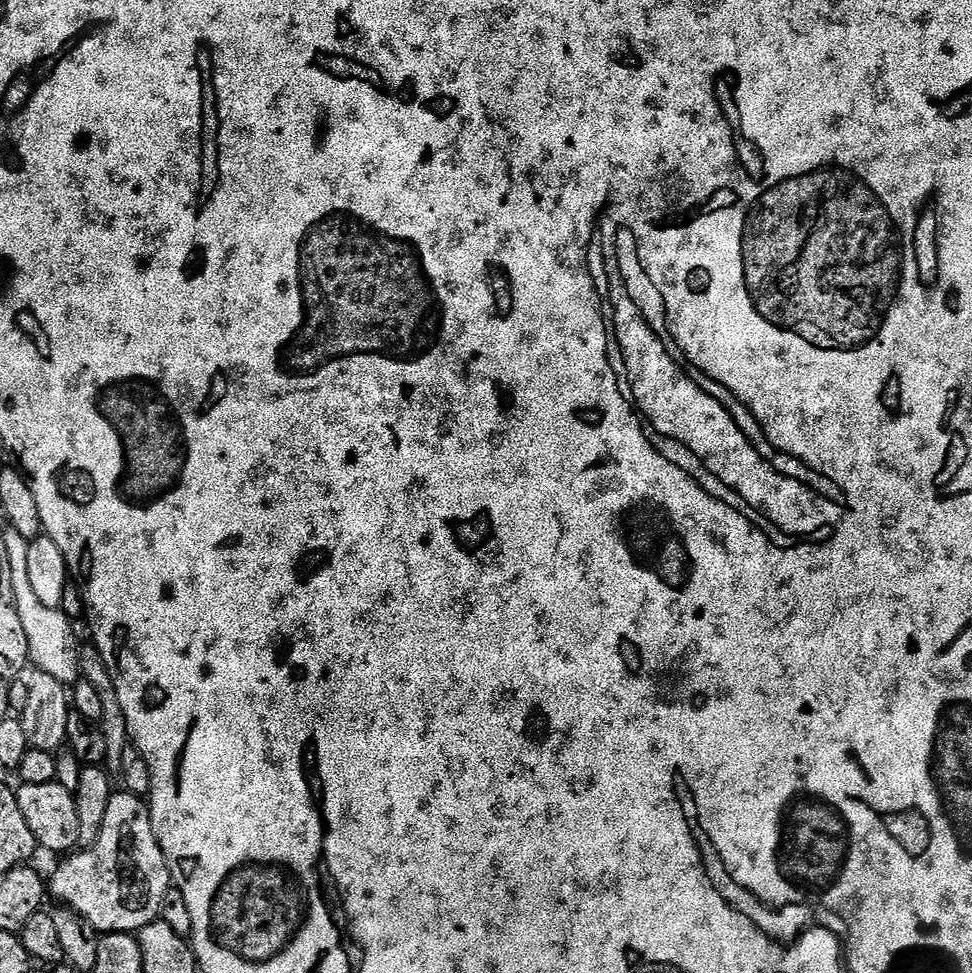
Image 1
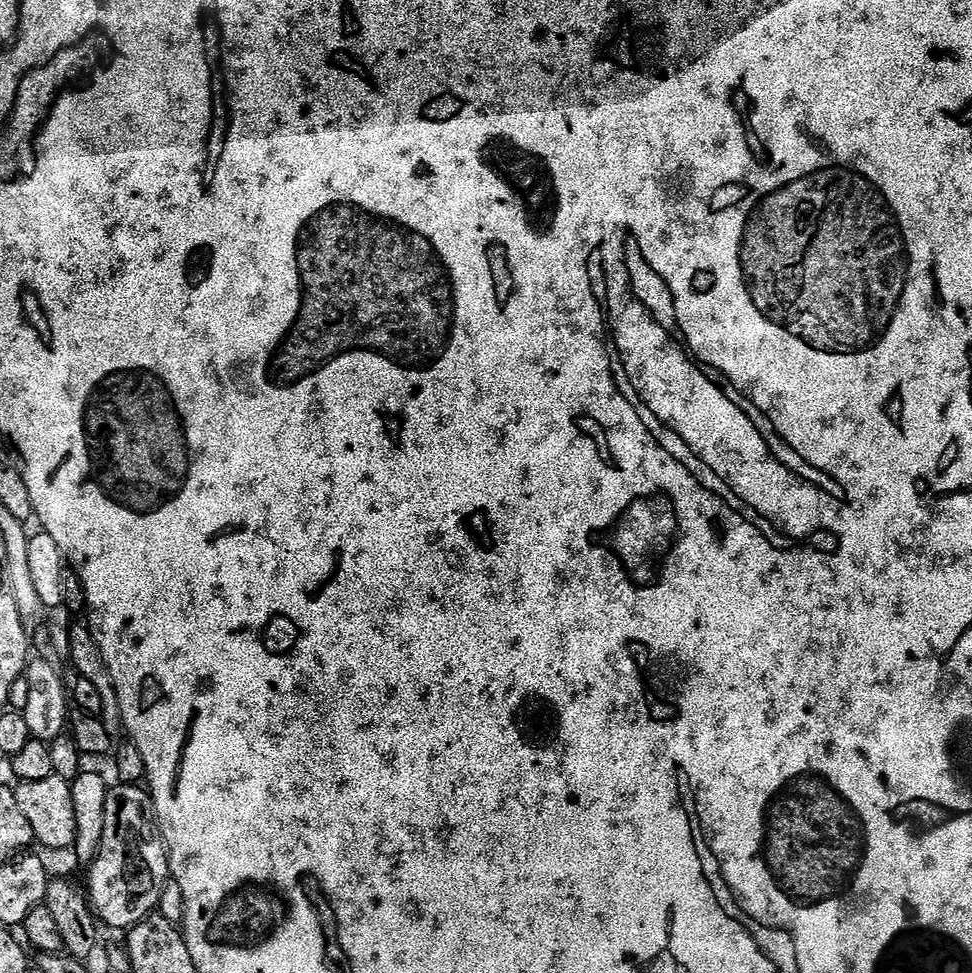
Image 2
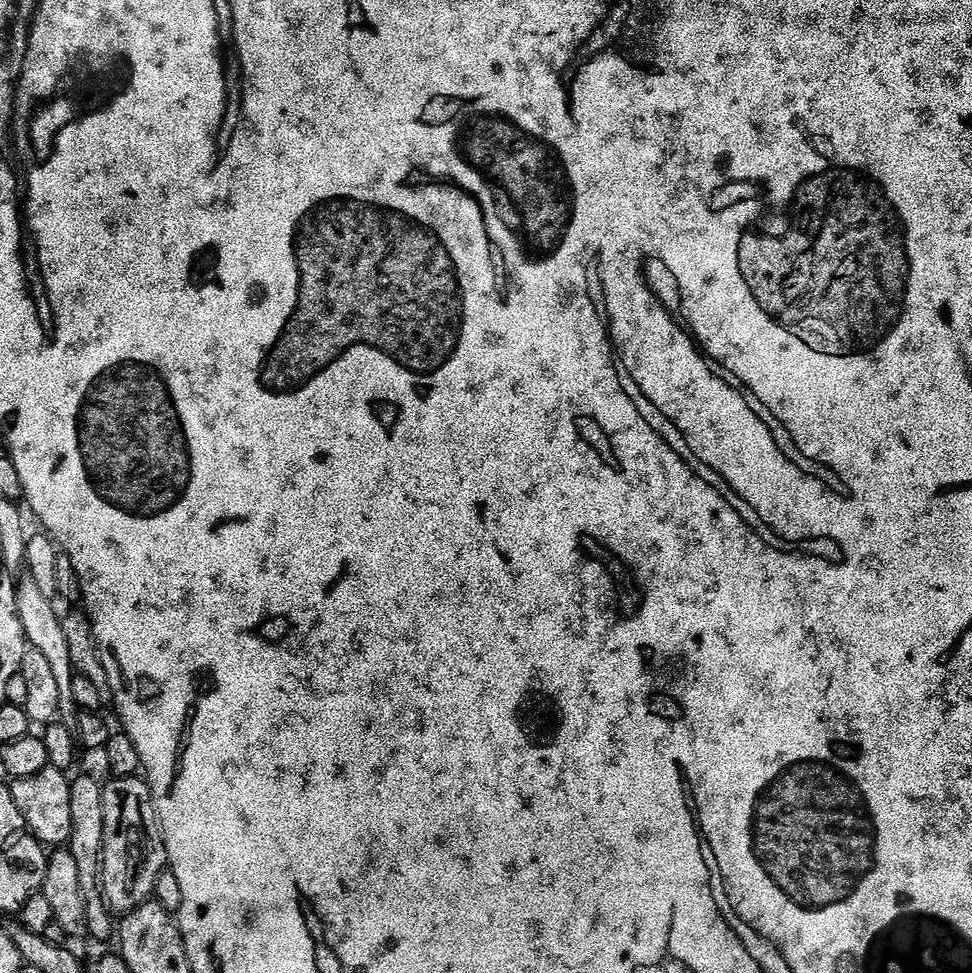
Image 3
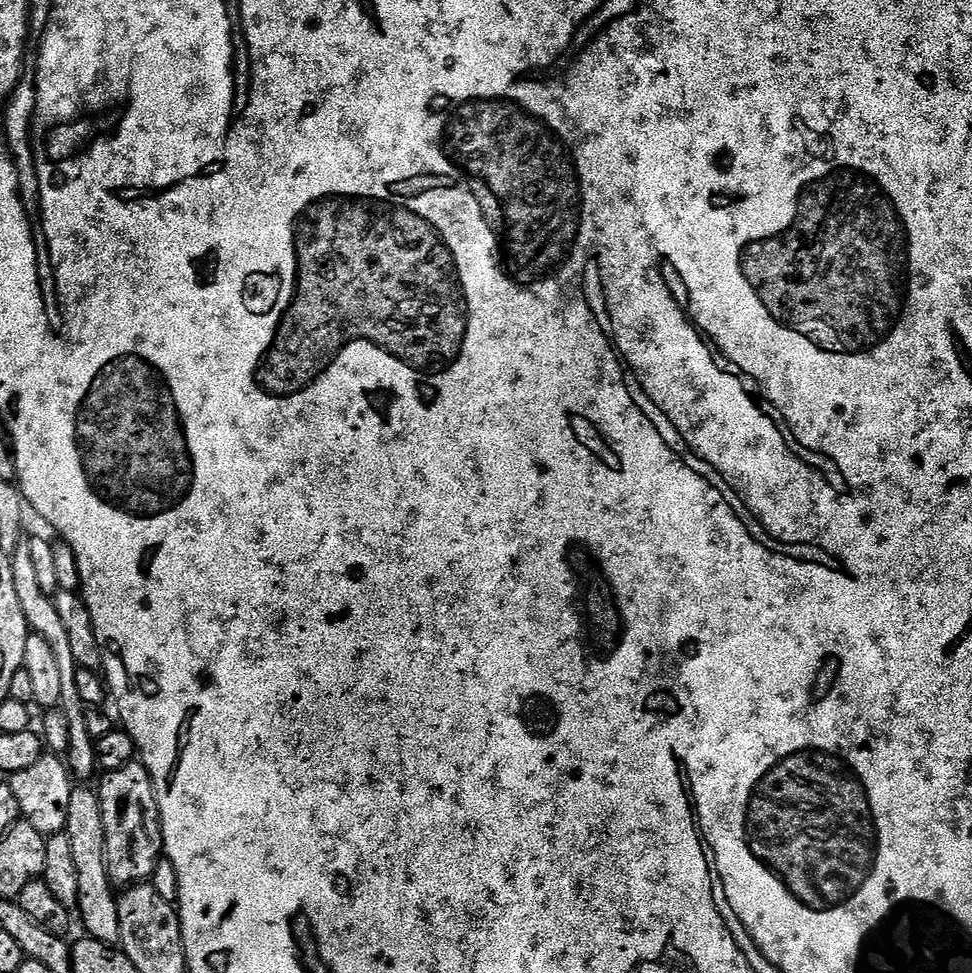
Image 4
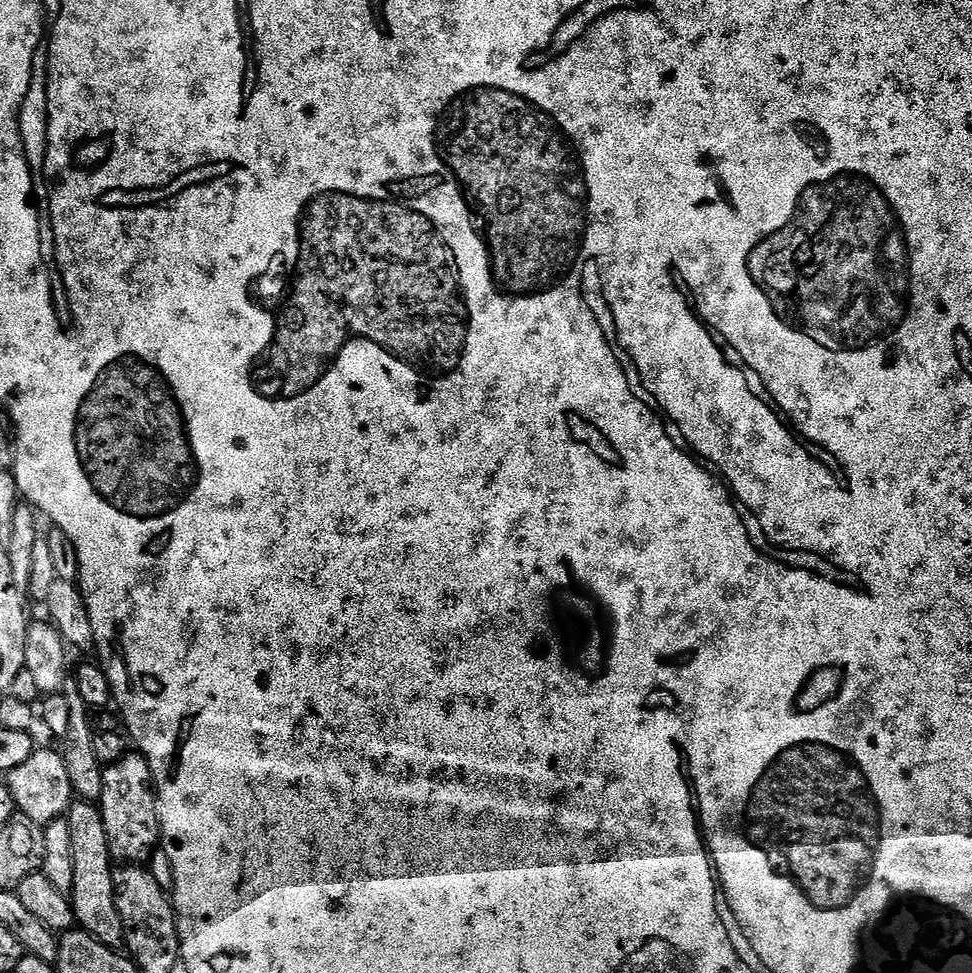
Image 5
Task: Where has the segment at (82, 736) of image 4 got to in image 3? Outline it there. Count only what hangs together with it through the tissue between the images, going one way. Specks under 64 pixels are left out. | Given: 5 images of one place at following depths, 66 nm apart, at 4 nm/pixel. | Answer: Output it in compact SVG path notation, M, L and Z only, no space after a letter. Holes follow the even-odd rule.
M24 578L24 581L21 579L17 583L16 605L18 606L18 618L22 622L27 647L38 650L38 654L45 656L46 663L50 665L58 685L59 723L75 730L78 726L78 709L74 702L74 678L76 673L72 671L66 634L62 634L64 621L61 613L56 613L56 608L52 603L53 601L46 594L42 594L42 590L38 590L38 586L31 578Z

